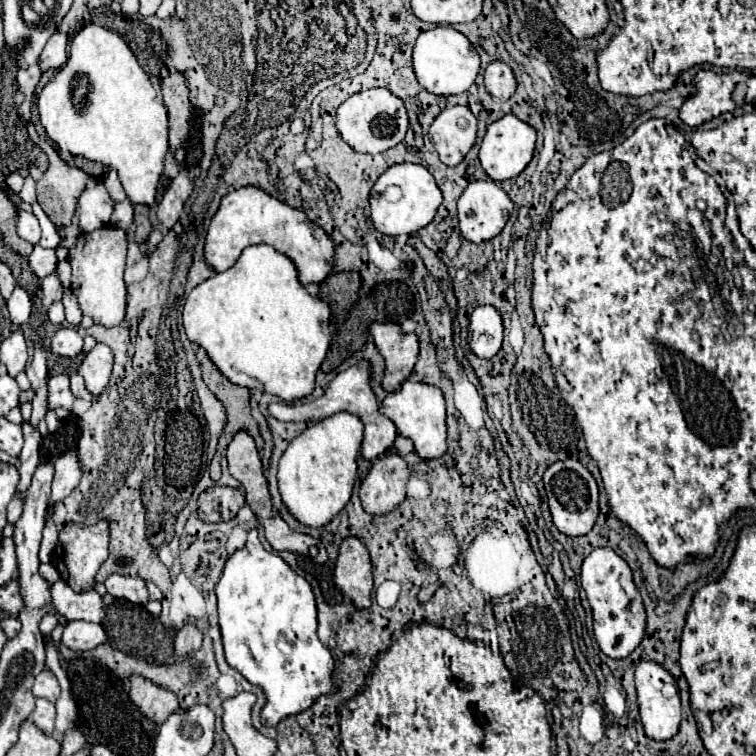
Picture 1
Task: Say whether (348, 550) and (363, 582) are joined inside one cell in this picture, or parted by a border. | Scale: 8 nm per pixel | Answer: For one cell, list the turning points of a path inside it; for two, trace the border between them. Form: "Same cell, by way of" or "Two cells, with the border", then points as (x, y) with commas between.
Same cell, by way of (350, 569)

